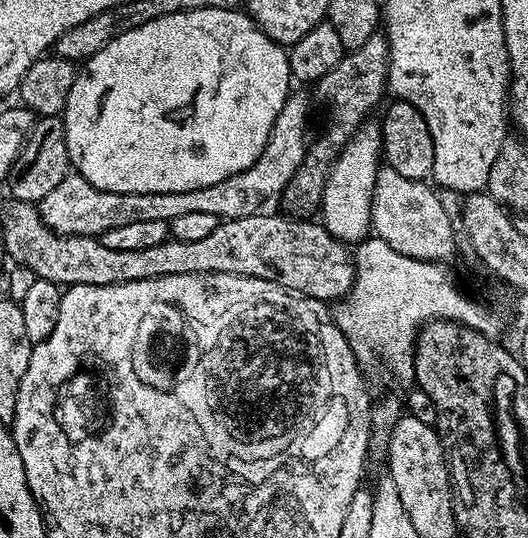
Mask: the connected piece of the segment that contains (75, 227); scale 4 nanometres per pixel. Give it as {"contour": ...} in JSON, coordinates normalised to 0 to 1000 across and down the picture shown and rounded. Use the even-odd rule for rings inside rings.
{"contour":[[[142,323],[117,331],[117,338],[110,338],[110,346],[102,346],[102,353],[95,353],[95,361],[87,361],[87,368],[74,374],[72,385],[80,413],[91,424],[100,424],[102,429],[114,433],[116,439],[180,439],[188,442],[191,435],[216,420],[239,420],[244,413],[277,413],[273,396],[258,394],[258,364],[254,361],[195,357],[170,338],[163,338],[163,331]]]}

